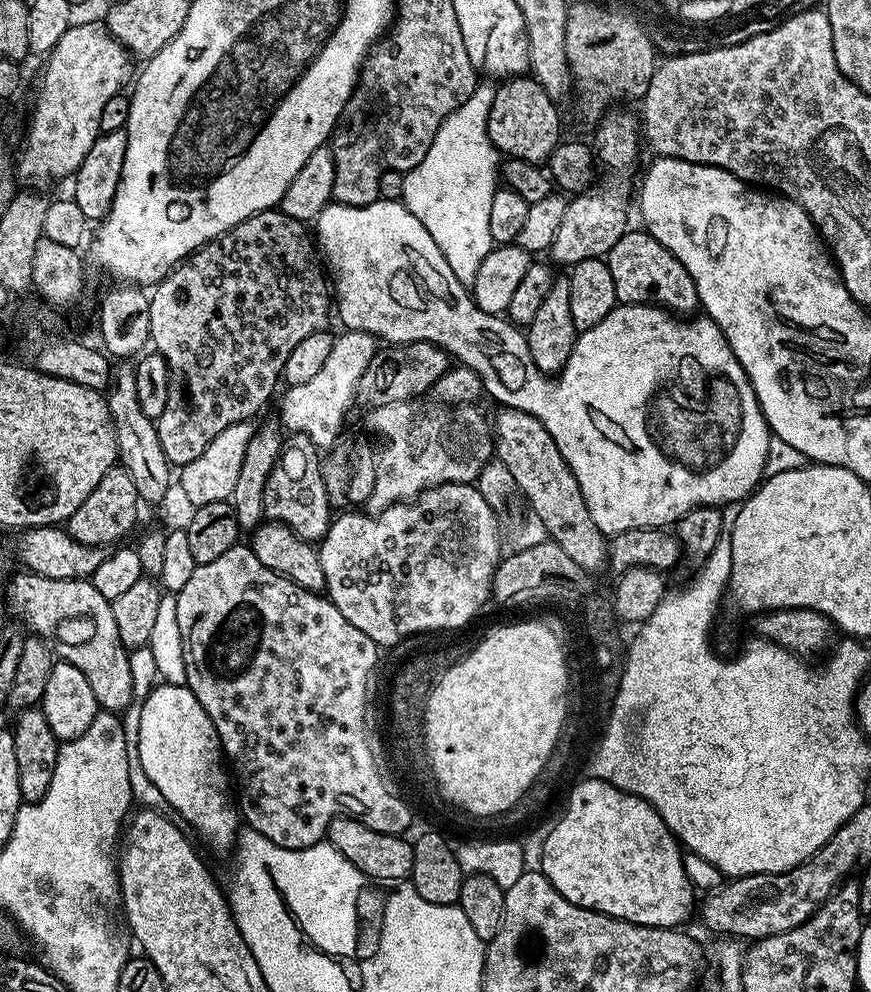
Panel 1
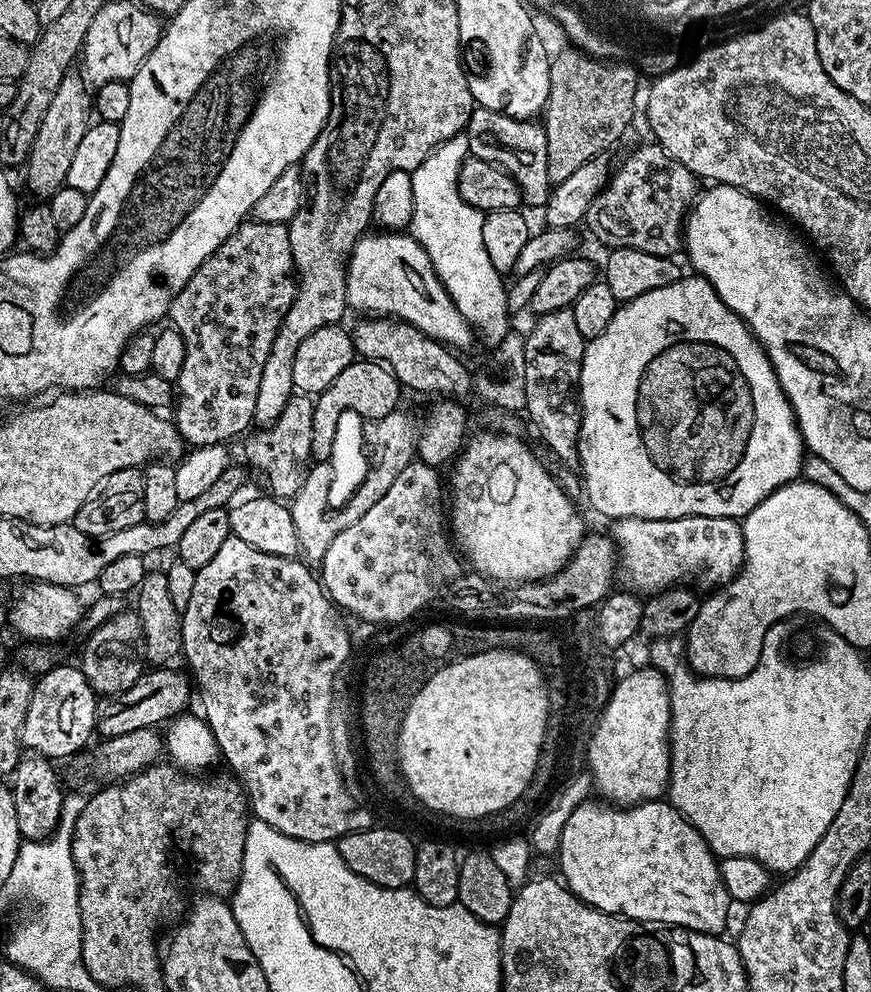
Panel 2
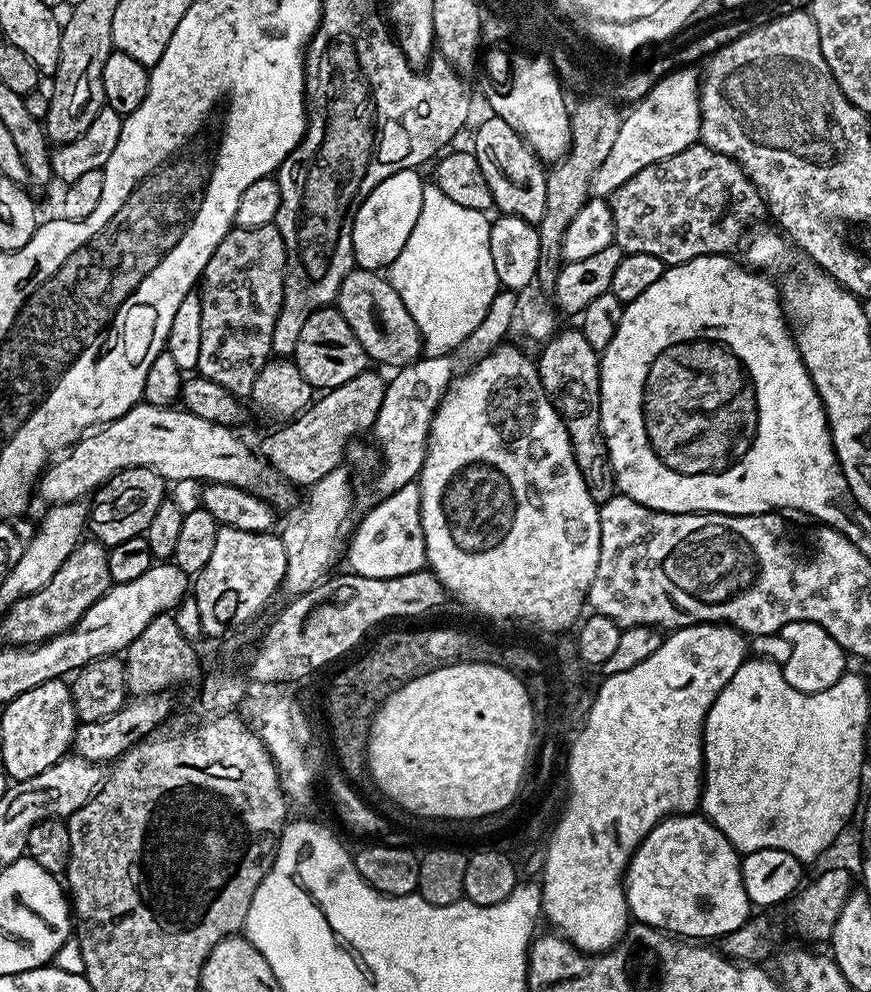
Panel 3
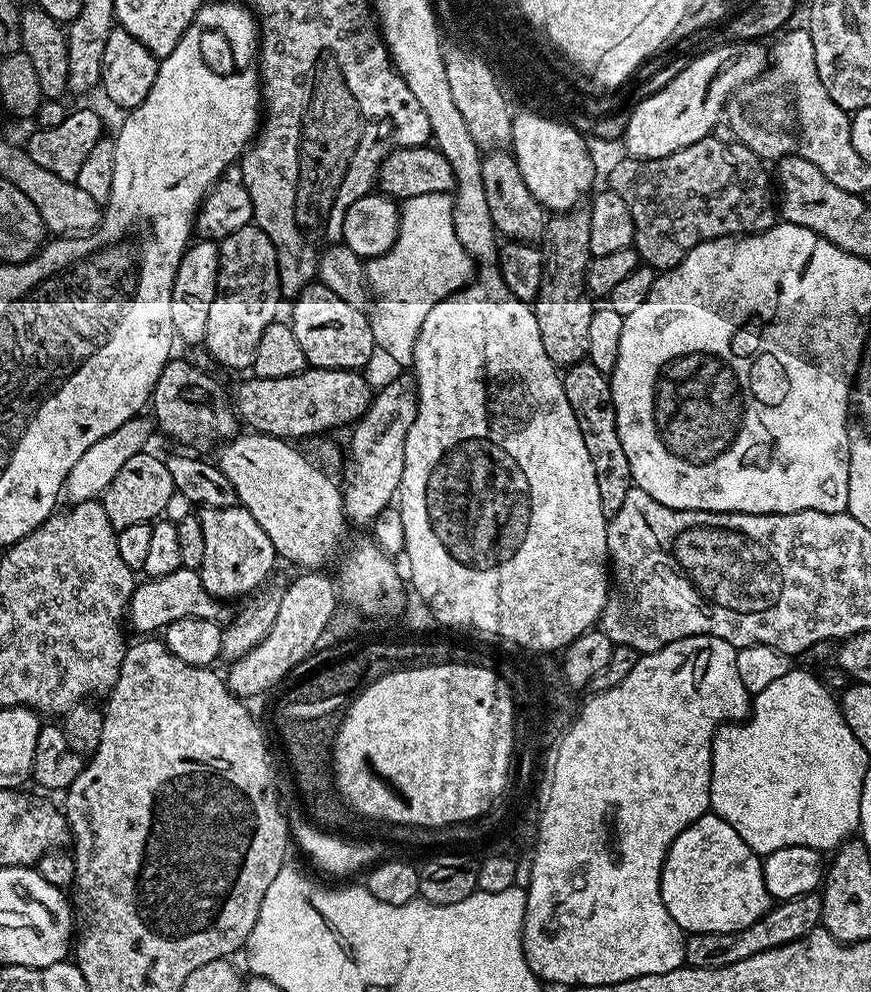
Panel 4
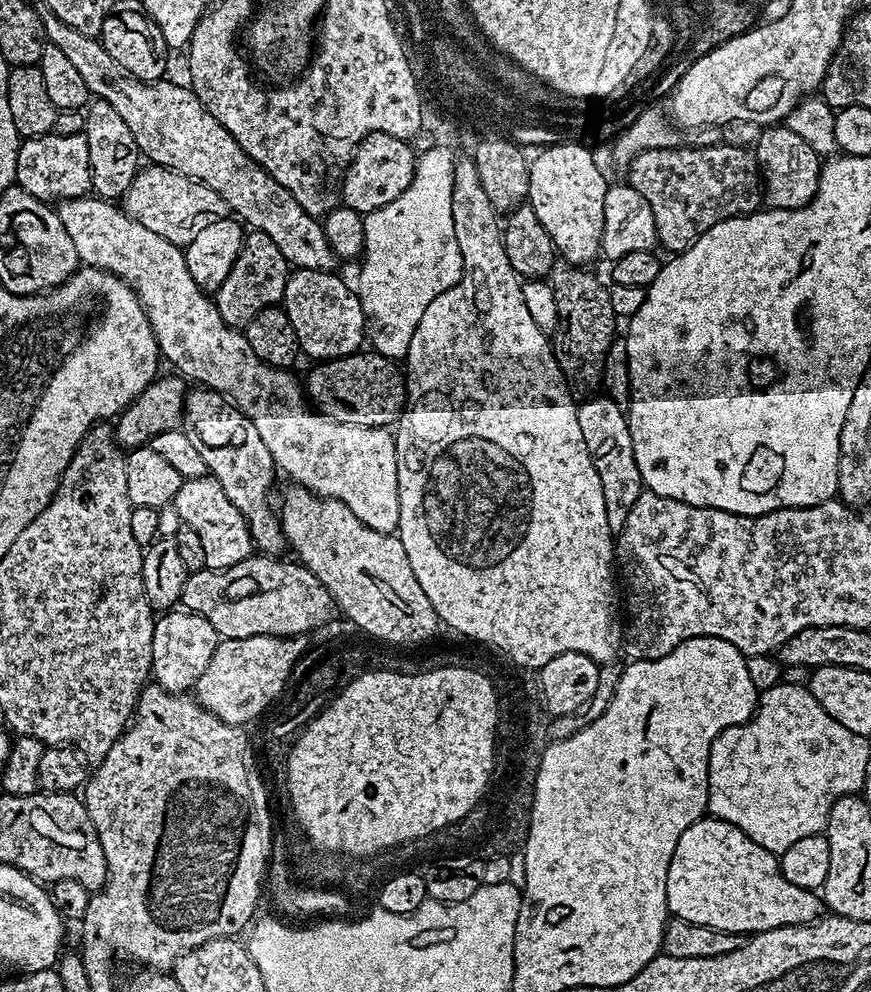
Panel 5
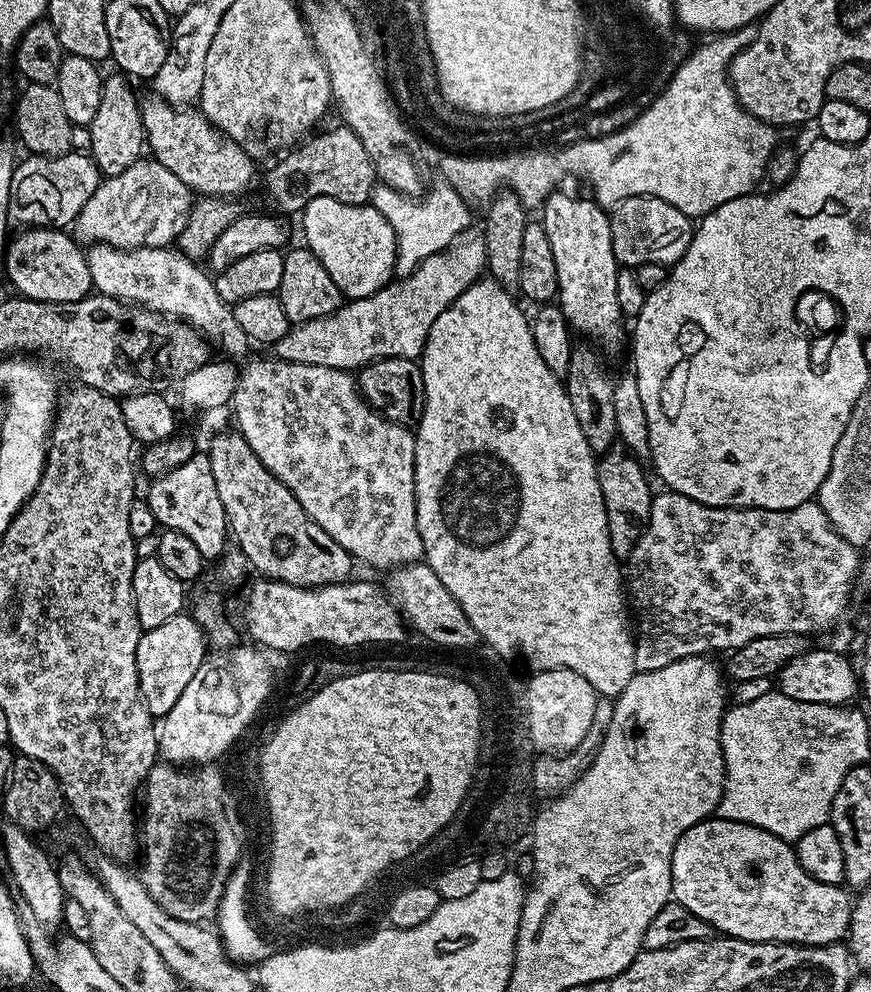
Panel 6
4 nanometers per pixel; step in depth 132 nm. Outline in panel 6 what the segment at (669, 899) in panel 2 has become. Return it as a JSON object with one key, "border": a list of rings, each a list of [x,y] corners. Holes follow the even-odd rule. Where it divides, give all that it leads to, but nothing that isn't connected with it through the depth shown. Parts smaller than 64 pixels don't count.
{"border":[[[699,820],[678,838],[672,855],[672,895],[690,914],[698,914],[717,933],[739,940],[775,944],[839,944],[848,935],[853,901],[841,885],[818,882],[802,870],[796,849],[758,826],[733,820]]]}

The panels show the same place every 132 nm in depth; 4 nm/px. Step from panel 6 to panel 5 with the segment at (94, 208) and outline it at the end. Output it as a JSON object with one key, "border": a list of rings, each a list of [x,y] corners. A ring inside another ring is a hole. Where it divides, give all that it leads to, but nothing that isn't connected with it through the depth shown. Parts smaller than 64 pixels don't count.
{"border":[[[153,163],[137,171],[128,195],[123,197],[122,211],[134,222],[146,226],[146,230],[154,230],[154,234],[166,238],[166,242],[181,246],[194,242],[195,236],[206,226],[230,216],[226,202],[218,198],[210,186],[202,186],[202,182]]]}

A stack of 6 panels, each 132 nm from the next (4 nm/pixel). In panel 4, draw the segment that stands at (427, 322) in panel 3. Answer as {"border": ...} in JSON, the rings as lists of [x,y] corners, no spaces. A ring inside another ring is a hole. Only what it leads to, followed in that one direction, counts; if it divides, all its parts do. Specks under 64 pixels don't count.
{"border":[[[446,192],[442,194],[418,194],[418,198],[410,198],[409,200],[403,201],[399,205],[400,225],[398,226],[398,234],[396,235],[394,246],[390,246],[390,250],[386,250],[386,254],[371,257],[367,261],[368,287],[371,295],[374,297],[374,304],[376,300],[376,316],[373,315],[371,317],[374,342],[376,343],[377,349],[381,353],[384,351],[396,364],[404,364],[404,366],[411,365],[412,359],[414,358],[414,342],[418,338],[418,330],[422,330],[422,322],[426,322],[426,314],[430,314],[430,310],[434,310],[434,306],[438,306],[438,302],[442,302],[447,296],[454,295],[454,293],[460,291],[461,288],[465,287],[473,279],[474,261],[468,257],[466,250],[462,250],[462,242],[458,242],[458,234],[454,234],[452,201],[453,197]]]}

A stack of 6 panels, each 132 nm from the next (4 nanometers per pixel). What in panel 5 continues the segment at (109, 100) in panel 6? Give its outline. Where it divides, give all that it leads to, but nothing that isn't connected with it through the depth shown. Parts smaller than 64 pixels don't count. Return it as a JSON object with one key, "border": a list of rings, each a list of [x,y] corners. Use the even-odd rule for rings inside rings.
{"border":[[[93,99],[86,108],[83,133],[90,150],[91,191],[101,200],[119,201],[128,195],[130,182],[142,164],[142,153],[138,142],[134,142],[134,134],[130,134],[130,126],[122,122],[110,102]]]}

